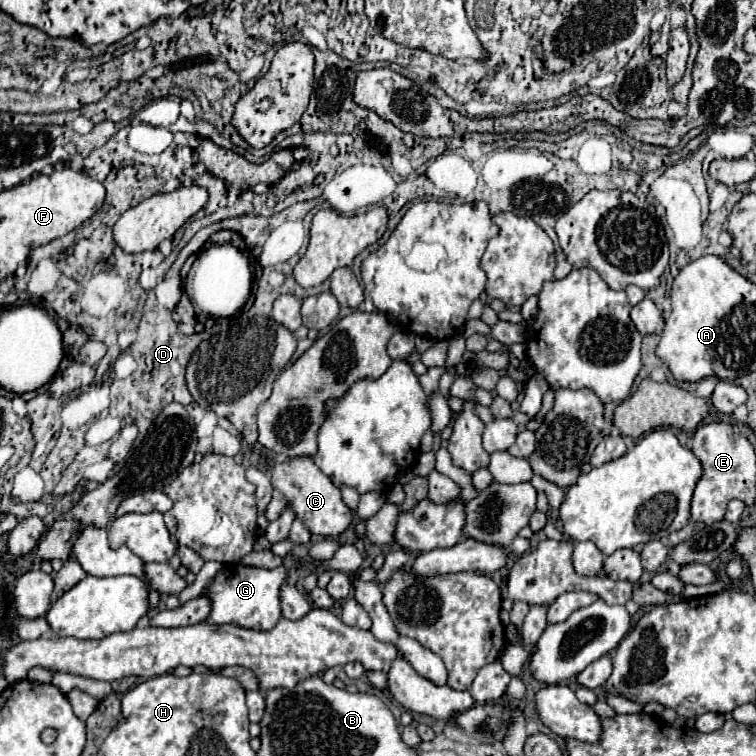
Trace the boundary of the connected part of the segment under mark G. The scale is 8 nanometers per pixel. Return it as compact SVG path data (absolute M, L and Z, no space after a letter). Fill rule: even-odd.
M225 564L213 578L205 594L213 598L213 614L209 622L241 622L241 626L253 626L253 630L271 630L281 618L279 588L287 580L287 568L249 568L241 564Z

